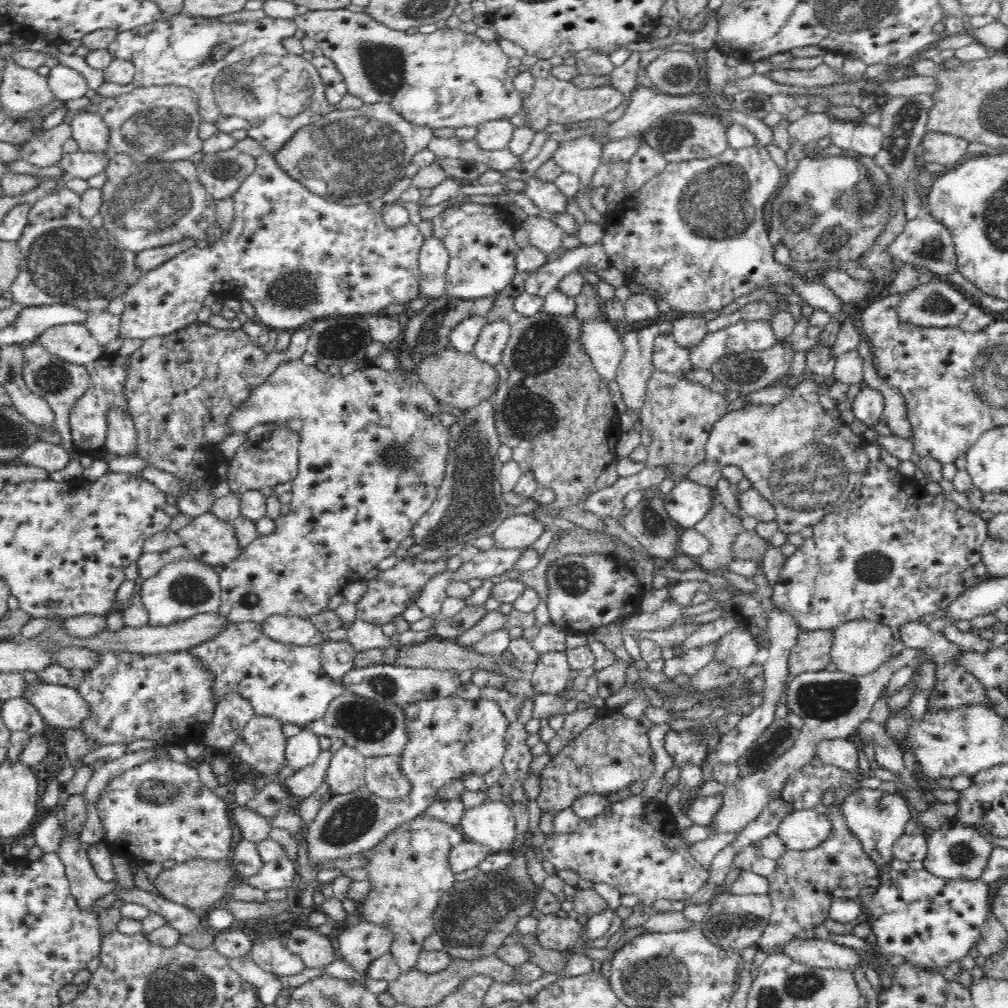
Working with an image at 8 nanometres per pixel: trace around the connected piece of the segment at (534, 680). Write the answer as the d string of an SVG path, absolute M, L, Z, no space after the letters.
M548 653L539 655L536 667L528 676L536 693L558 694L566 690L570 670L566 653Z

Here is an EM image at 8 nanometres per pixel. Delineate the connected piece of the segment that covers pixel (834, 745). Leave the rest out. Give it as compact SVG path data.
M848 738L822 740L818 744L817 756L824 764L851 772L859 768L858 748Z

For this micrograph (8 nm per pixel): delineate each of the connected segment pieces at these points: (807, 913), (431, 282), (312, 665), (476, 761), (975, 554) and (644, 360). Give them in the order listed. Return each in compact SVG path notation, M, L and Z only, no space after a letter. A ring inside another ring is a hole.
M830 806L827 817L831 822L830 832L816 848L786 850L786 854L776 860L772 874L767 876L772 912L764 934L757 942L759 948L768 950L774 945L783 945L801 930L814 930L824 924L829 917L831 902L857 899L866 880L878 876L879 867L864 851L863 842L848 828L842 806Z
M436 236L424 239L418 261L421 275L420 297L441 301L445 297L445 274L449 264L449 253L442 239Z
M263 622L232 623L216 640L190 650L214 671L215 698L219 699L230 691L240 692L254 705L255 714L274 716L280 719L282 725L306 726L317 722L325 716L332 700L347 692L343 679L333 679L324 672L319 645L298 646L274 640L264 633Z
M456 694L428 700L418 699L402 709L402 713L404 713L408 744L404 746L400 754L400 773L404 779L408 779L408 796L398 798L398 800L385 800L382 796L373 794L367 786L350 794L333 795L317 812L306 834L307 853L313 867L323 868L325 865L336 867L341 859L349 858L350 855L359 854L360 851L373 847L385 837L389 830L426 812L435 802L436 794L447 783L456 779L463 781L470 775L483 776L503 767L503 756L506 752L504 736L506 736L508 723L494 701L482 697L478 700L464 700Z
M869 460L866 470L864 470L858 483L849 494L848 500L841 503L836 510L825 514L824 518L814 526L812 537L805 539L804 543L797 547L796 551L787 558L779 573L776 584L772 587L773 594L770 600L774 603L774 606L788 609L796 617L796 621L800 625L800 630L804 631L832 631L833 628L844 624L844 622L848 622L848 620L862 617L874 622L880 622L897 631L899 626L905 622L919 620L925 614L932 614L937 610L947 609L956 600L956 597L960 596L965 590L963 587L964 580L960 578L962 571L981 561L981 548L989 537L987 533L988 524L982 520L980 514L976 515L963 510L953 501L946 499L942 493L931 496L918 481L914 476L909 477L900 474L894 468L890 468L890 466L880 460Z
M664 320L664 322L656 322L646 326L646 328L640 328L637 330L630 330L630 332L624 332L619 334L619 339L623 348L622 356L616 370L616 382L620 385L620 391L622 391L622 398L624 403L630 409L634 409L634 413L637 414L641 407L646 386L648 386L648 380L652 376L654 369L652 366L652 359L654 354L654 342L658 336L664 336L669 334L672 330L672 322Z

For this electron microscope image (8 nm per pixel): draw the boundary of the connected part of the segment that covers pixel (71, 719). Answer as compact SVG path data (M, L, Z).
M30 682L21 694L36 710L46 725L77 728L89 714L77 690L68 685Z

